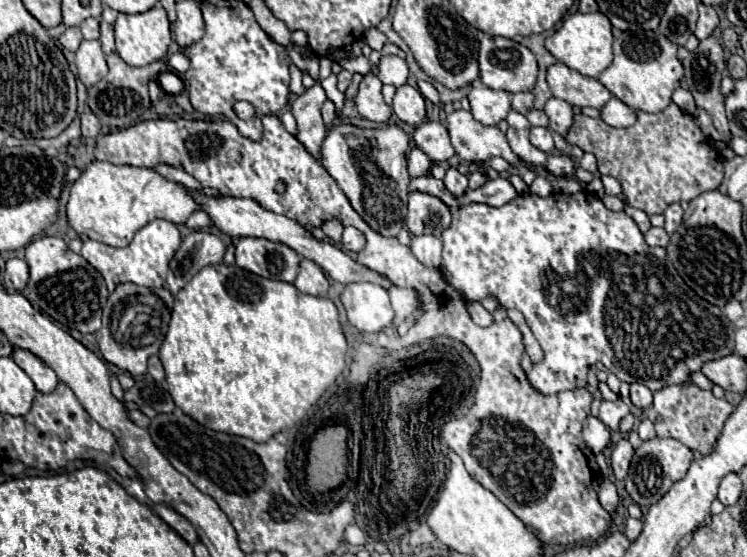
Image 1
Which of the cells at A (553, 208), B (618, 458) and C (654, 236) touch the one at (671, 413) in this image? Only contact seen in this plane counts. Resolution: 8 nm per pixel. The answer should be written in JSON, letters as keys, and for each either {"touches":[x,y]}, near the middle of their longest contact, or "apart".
{"A":{"touches":[676,383]},"B":"apart","C":"apart"}

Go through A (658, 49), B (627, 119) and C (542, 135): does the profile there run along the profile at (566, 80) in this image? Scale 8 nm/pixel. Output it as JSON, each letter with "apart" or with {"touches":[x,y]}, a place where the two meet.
{"A":{"touches":[604,86]},"B":{"touches":[606,102]},"C":"apart"}

